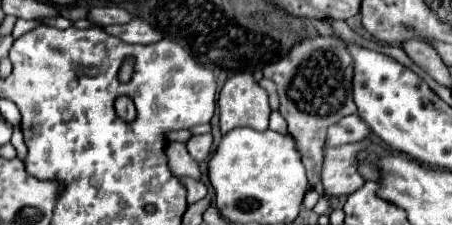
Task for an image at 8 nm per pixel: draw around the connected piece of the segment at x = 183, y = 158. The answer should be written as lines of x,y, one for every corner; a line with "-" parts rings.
169,141
167,143
167,165
171,169
173,175
187,175
187,177
195,177
199,179
201,173
199,173
199,165
191,159
191,155
187,153
185,149
185,143
179,143
179,141

